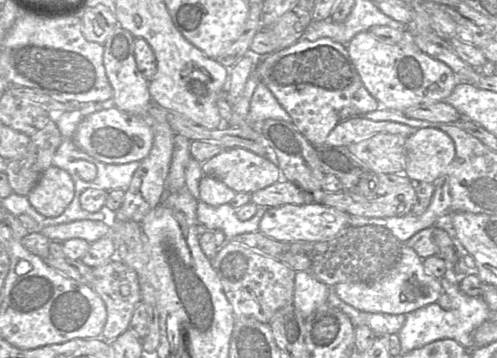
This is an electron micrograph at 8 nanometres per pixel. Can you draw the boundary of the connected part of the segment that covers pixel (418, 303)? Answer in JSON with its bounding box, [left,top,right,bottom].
[333,243,443,314]

